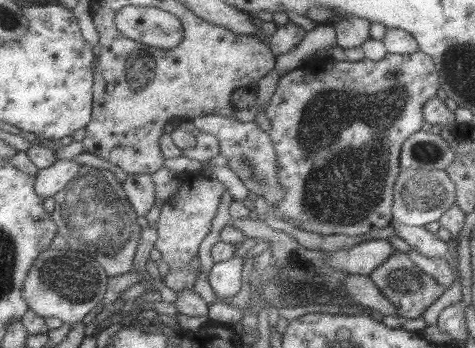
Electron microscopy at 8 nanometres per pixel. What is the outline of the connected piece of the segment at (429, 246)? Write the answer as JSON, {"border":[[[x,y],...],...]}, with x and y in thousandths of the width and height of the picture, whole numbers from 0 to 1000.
{"border":[[[832,644],[832,670],[851,687],[865,713],[903,739],[941,741],[947,704],[928,690],[918,670],[901,664],[895,649]]]}

